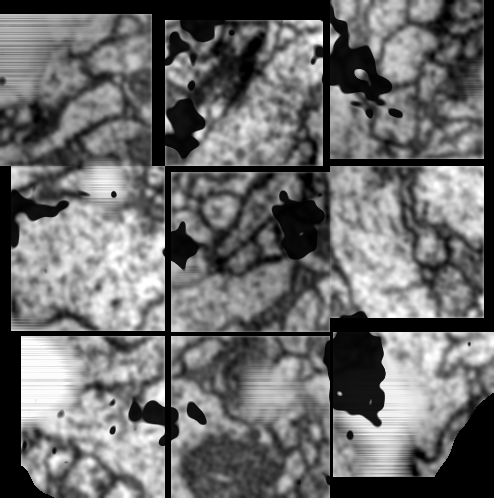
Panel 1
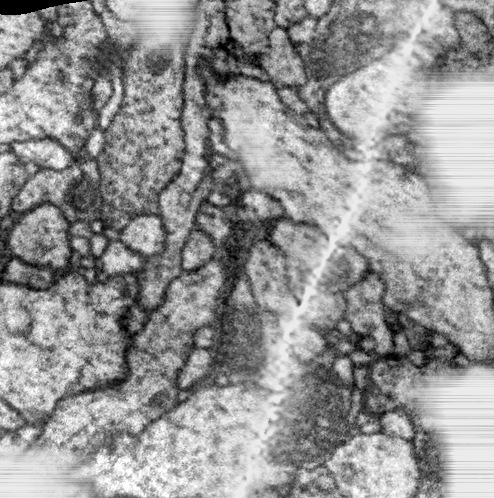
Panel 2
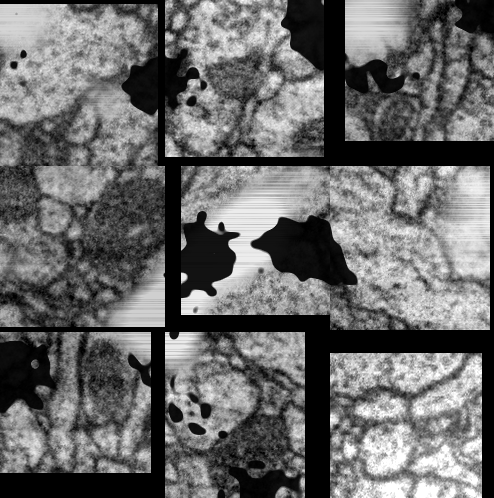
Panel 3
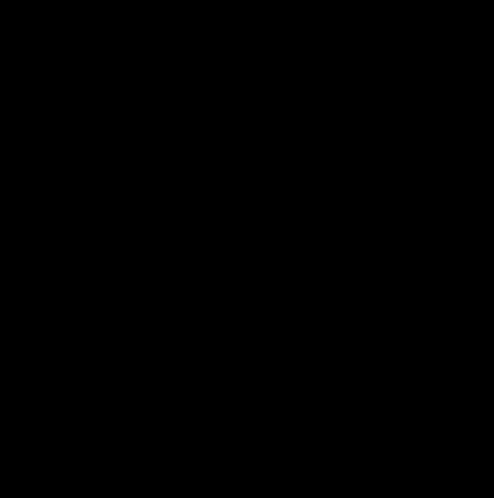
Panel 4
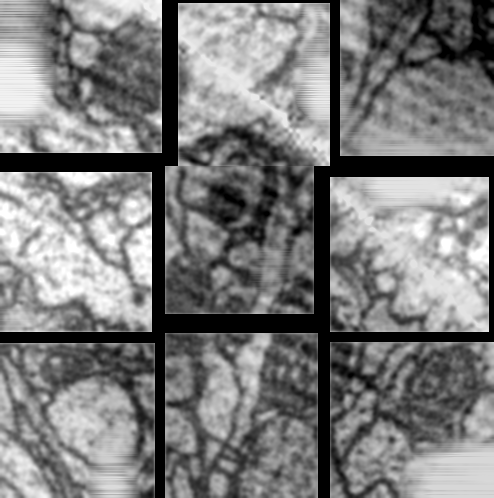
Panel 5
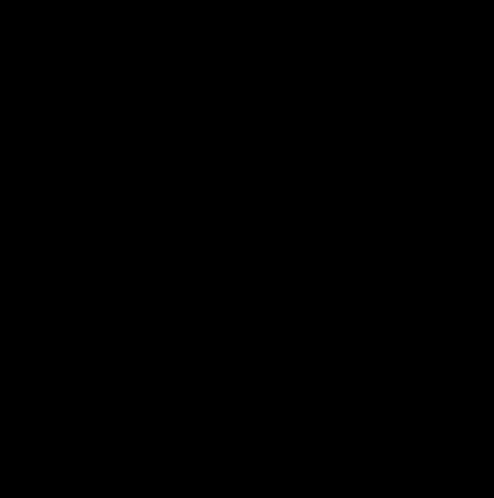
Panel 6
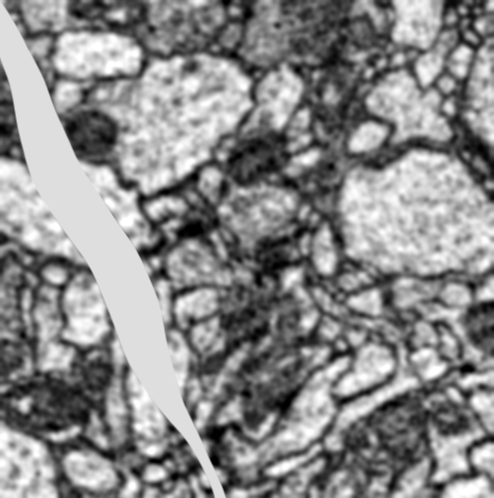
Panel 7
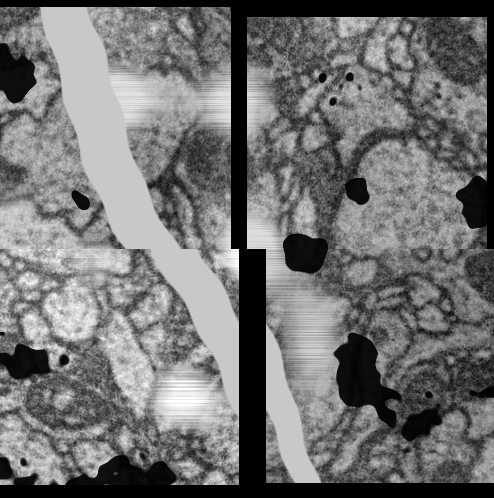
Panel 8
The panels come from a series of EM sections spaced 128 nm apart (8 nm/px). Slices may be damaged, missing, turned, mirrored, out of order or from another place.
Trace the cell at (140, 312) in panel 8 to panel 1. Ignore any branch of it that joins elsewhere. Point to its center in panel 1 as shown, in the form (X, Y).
(296, 325)

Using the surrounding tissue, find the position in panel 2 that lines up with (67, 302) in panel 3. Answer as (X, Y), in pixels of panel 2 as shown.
(379, 335)

